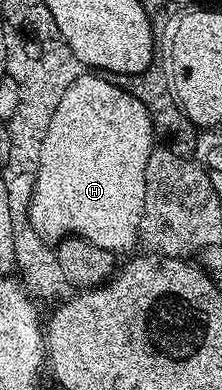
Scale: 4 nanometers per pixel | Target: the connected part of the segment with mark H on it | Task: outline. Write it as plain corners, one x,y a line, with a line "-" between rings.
85,71
76,82
75,88
72,88
68,96
64,97
63,104
59,108
58,117
53,119
49,129
47,144
42,146
40,166
37,168
39,185
35,186
32,191
32,198
29,199
27,224
32,231
38,234
42,241
47,243
56,243
65,237
74,236
88,240
93,245
106,249
106,251
123,255
135,243
136,239
139,239
141,234
141,225
143,223
142,178
144,177
147,161
154,155
154,149
152,149
154,134
150,123
150,115
146,111
146,107
138,99
134,99
134,95
127,94
121,87
114,87
108,81
107,76
97,75
92,71

